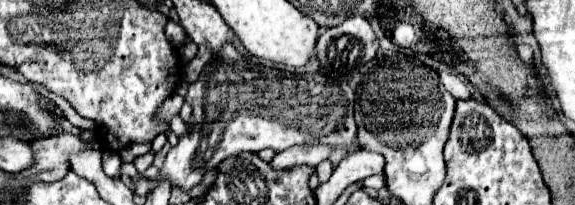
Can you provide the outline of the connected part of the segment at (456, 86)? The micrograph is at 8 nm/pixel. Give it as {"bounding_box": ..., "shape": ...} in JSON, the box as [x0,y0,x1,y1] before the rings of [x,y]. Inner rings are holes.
{"bounding_box":[438,70,470,100],"shape":[[[438,70],[438,76],[440,76],[442,84],[448,88],[448,92],[450,92],[456,100],[464,100],[466,96],[470,96],[468,86],[466,86],[458,76],[454,76],[454,74],[450,74],[450,72],[440,72],[440,70]]]}

